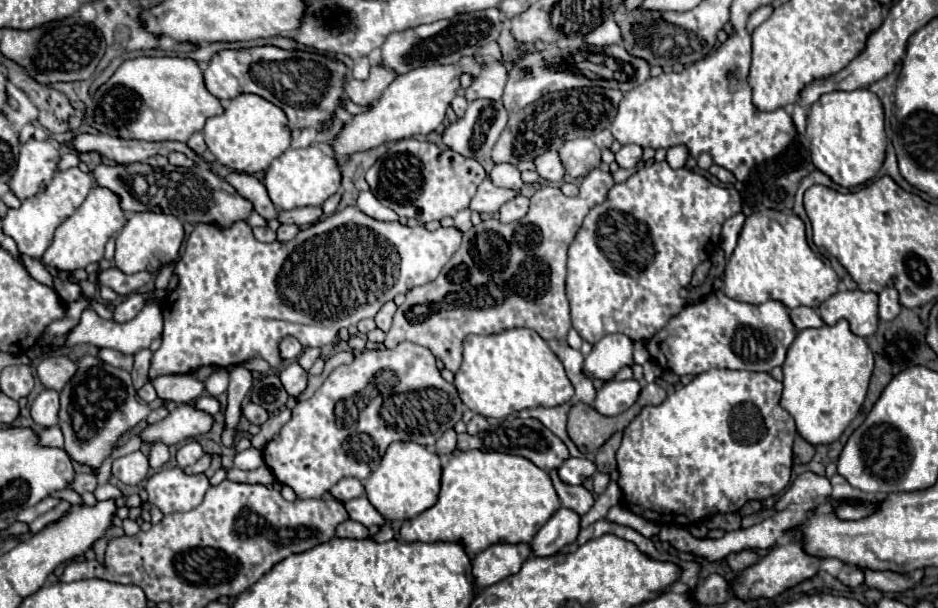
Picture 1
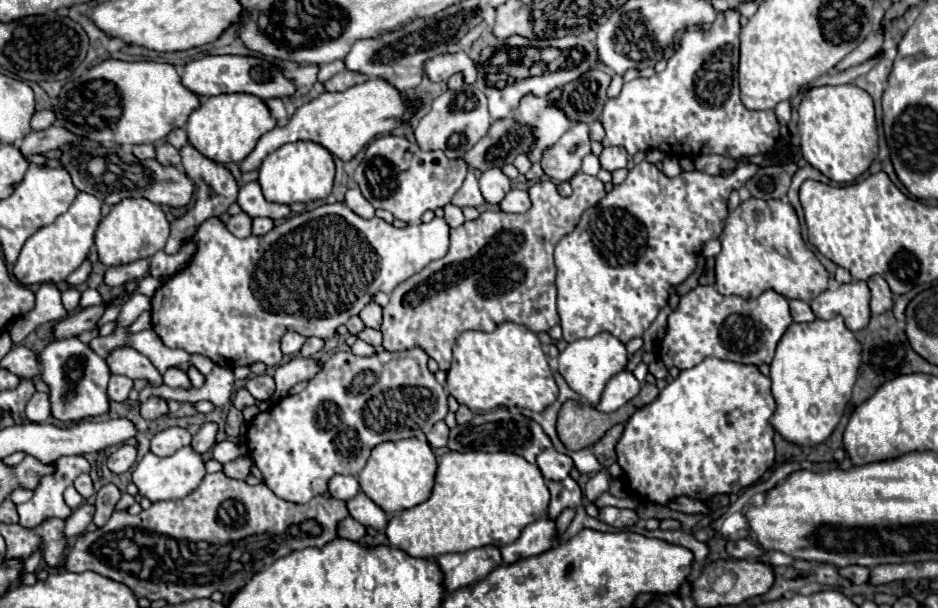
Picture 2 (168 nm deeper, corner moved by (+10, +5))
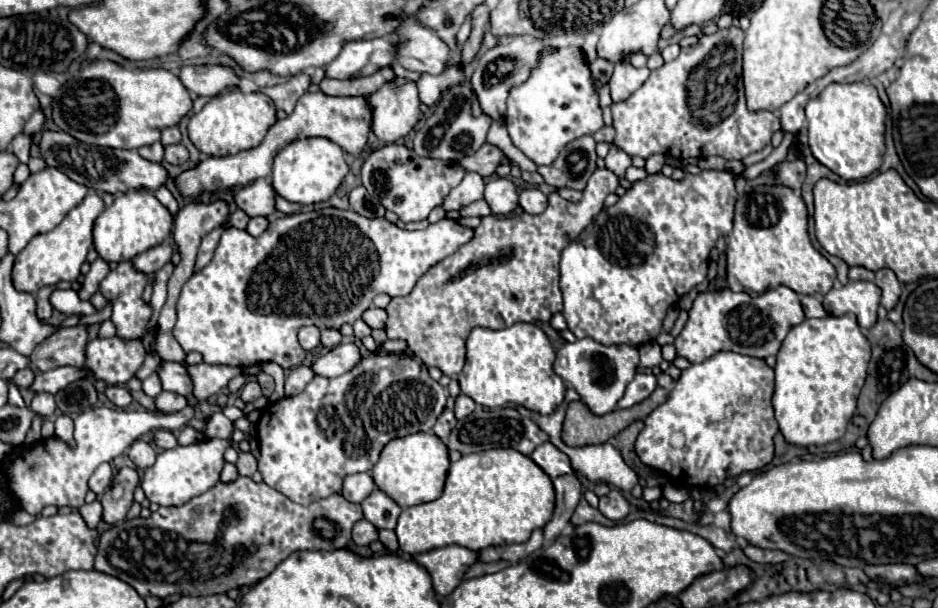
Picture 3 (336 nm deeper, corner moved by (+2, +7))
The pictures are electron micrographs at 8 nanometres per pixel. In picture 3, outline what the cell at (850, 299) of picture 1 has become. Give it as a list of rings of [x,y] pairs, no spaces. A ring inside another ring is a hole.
[[[850,281],[844,284],[842,288],[832,288],[824,298],[822,298],[822,306],[828,314],[832,316],[844,316],[848,312],[856,314],[860,328],[870,328],[876,322],[876,312],[880,306],[880,288],[870,281]]]

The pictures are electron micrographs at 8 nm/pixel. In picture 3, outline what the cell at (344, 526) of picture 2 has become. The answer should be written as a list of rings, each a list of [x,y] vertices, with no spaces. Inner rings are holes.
[[[360,520],[360,522],[356,522],[356,526],[352,528],[352,540],[354,540],[358,546],[370,544],[370,542],[378,540],[378,530],[376,530],[368,520]]]

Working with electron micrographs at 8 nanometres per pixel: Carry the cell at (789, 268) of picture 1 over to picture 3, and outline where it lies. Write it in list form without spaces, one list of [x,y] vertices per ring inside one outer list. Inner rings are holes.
[[[756,186],[748,194],[740,196],[736,200],[736,214],[734,214],[734,228],[728,236],[728,286],[738,290],[750,290],[756,294],[762,294],[768,288],[776,288],[780,284],[788,286],[790,290],[798,294],[826,294],[834,280],[836,270],[834,266],[812,246],[808,236],[808,212],[806,204],[800,196],[796,196],[790,188],[784,186]]]

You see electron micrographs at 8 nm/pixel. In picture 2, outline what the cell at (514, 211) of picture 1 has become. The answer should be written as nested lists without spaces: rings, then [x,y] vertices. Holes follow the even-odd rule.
[[[510,190],[500,202],[500,210],[510,212],[510,214],[524,214],[530,206],[532,206],[530,196],[524,190]]]

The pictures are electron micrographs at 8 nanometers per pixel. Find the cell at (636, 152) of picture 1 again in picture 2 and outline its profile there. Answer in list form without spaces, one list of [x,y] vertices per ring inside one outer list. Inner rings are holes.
[[[604,148],[600,154],[600,166],[608,172],[626,168],[626,164],[628,164],[628,154],[624,152],[624,148]]]

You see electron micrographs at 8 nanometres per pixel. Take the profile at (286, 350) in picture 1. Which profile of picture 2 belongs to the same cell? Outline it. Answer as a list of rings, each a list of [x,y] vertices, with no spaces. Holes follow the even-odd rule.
[[[288,332],[288,334],[282,336],[282,352],[290,354],[290,356],[298,354],[300,348],[304,346],[304,342],[306,342],[306,338],[300,336],[298,332]]]

